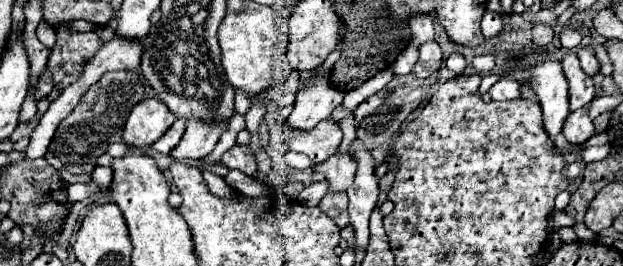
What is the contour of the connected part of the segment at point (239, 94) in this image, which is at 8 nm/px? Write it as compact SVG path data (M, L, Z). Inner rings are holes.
M235 90L235 111L245 115L252 105L252 99L246 96L244 91Z

